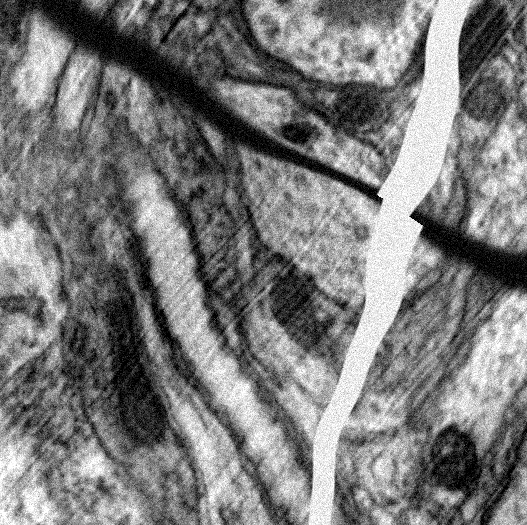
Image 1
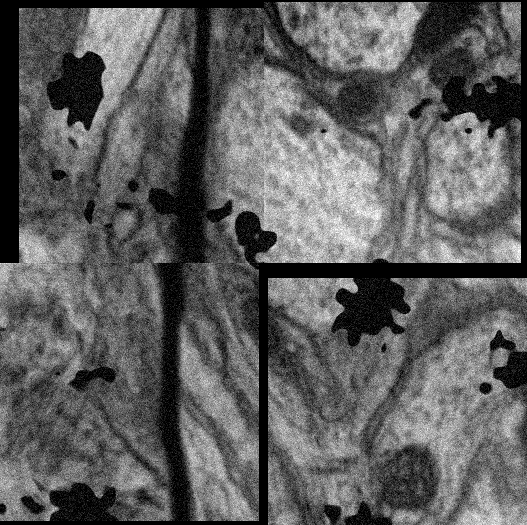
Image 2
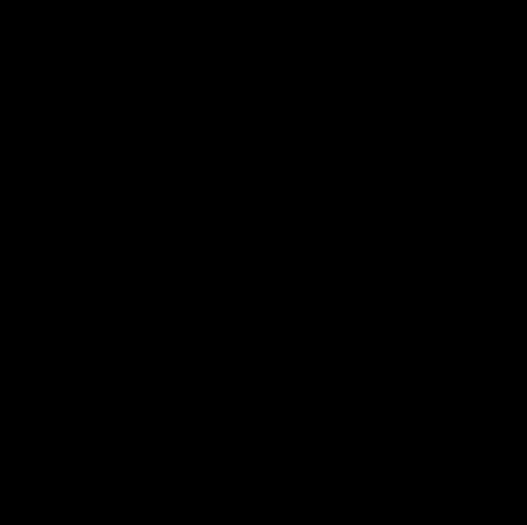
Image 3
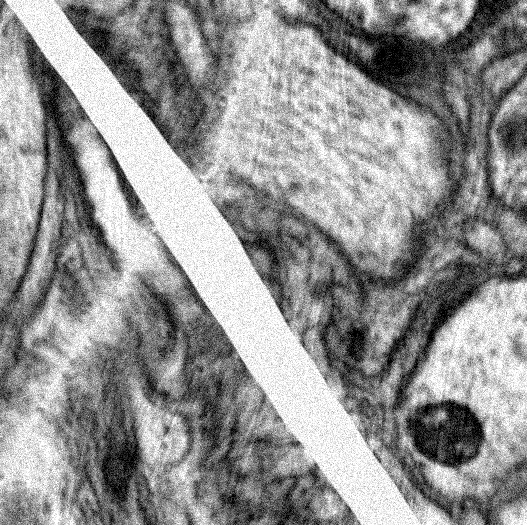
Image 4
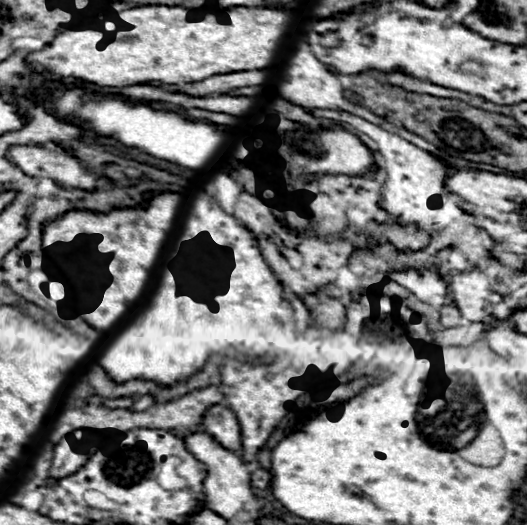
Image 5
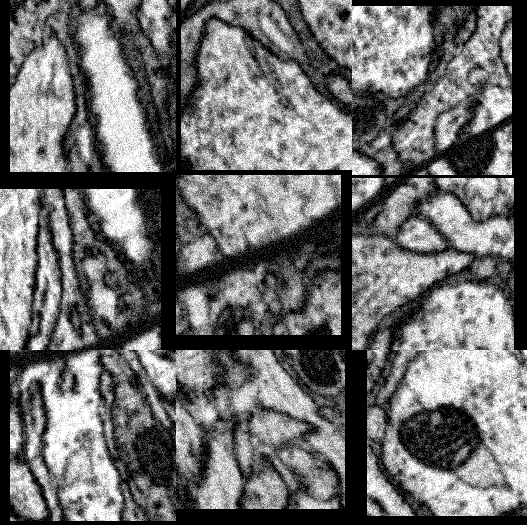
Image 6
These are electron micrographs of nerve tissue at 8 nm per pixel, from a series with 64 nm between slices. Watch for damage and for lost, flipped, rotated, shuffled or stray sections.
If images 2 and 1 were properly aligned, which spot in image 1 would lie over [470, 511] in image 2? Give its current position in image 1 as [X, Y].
[516, 497]

